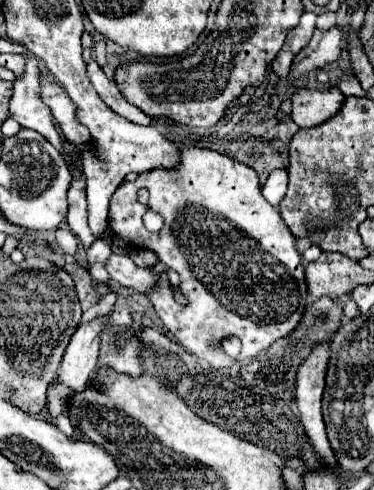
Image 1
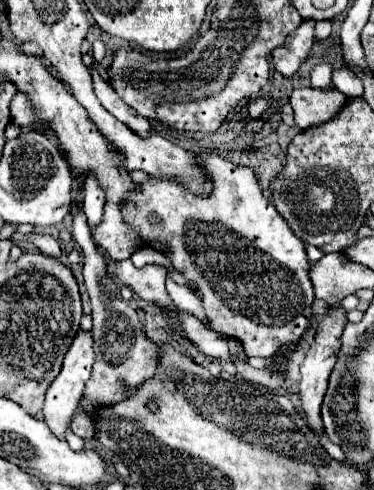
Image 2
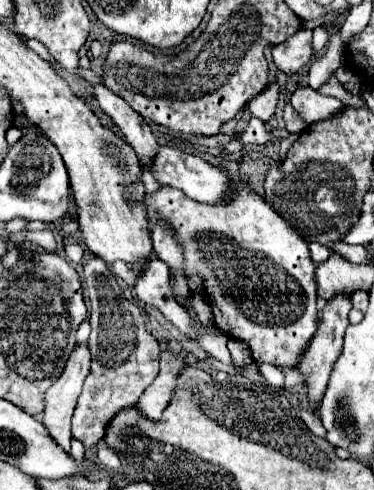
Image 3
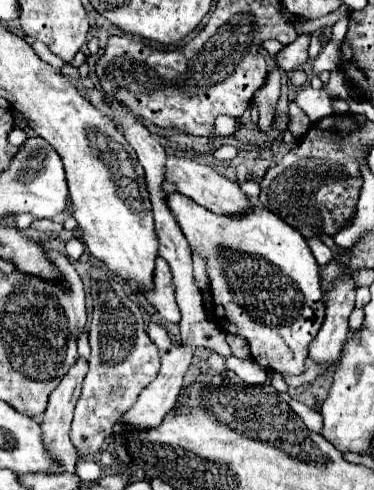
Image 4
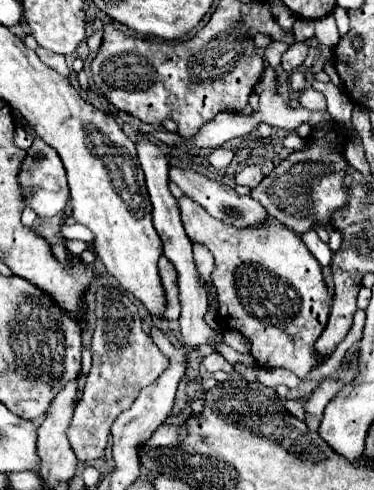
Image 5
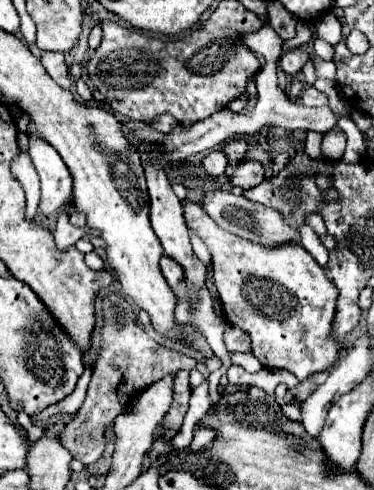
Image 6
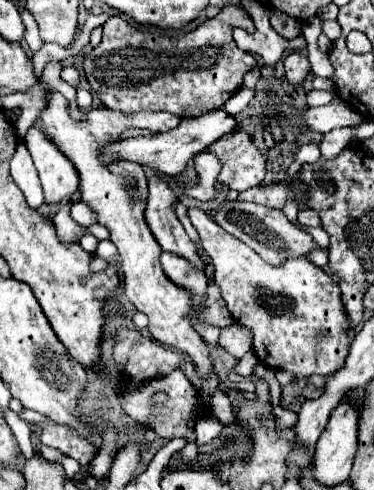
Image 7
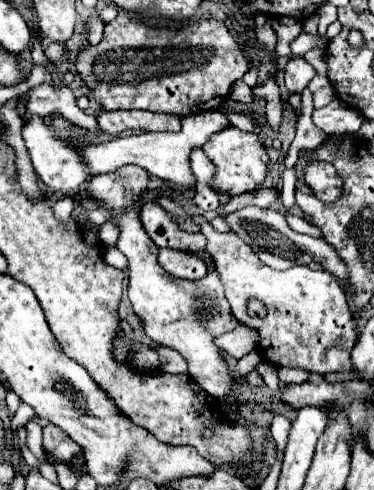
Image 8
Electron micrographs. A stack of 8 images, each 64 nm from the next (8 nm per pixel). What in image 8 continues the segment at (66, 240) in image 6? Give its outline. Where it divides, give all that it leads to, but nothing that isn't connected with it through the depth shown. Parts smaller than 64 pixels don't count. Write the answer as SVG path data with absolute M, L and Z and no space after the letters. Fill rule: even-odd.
M62 196L56 206L54 206L54 216L62 222L68 224L70 216L72 216L72 196ZM102 224L98 228L98 234L100 234L100 242L102 244L114 244L116 242L116 226L114 224Z

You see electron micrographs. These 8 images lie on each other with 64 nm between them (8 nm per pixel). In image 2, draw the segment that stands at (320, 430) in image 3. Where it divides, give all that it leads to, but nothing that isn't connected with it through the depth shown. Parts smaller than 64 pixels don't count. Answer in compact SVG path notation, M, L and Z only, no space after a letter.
M326 434L322 436L322 444L324 444L324 448L326 448L326 452L334 458L334 460L338 460L338 462L344 462L345 454L342 448L338 448L336 444L332 444L328 438L326 438Z

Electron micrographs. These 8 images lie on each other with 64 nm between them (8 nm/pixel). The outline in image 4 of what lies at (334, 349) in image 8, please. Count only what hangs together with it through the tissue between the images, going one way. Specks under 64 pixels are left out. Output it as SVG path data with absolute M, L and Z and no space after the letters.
M180 192L168 194L166 206L180 224L190 250L206 260L214 318L224 332L244 338L252 348L252 360L260 366L302 374L308 346L324 320L320 268L304 236L260 206L242 216L220 216Z

